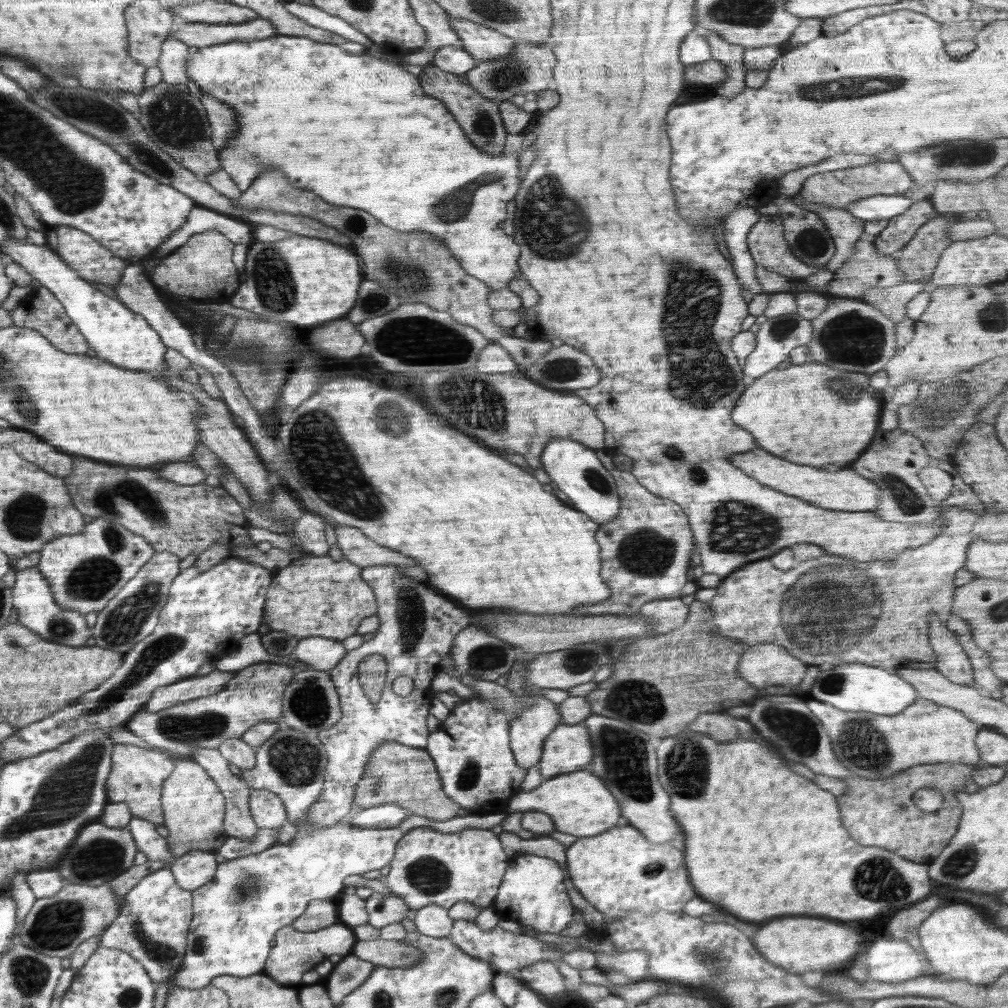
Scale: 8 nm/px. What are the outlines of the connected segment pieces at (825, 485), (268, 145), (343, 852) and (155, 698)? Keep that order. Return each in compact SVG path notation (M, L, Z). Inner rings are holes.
M757 447L748 452L742 452L731 456L730 464L734 468L742 469L750 474L754 480L762 482L764 486L772 486L778 491L795 496L806 502L814 502L816 506L837 511L850 511L855 513L874 511L879 503L879 488L870 479L862 478L850 468L828 472L822 468L792 464L788 460L776 458L776 455Z
M275 34L270 38L255 41L228 41L212 46L199 47L194 54L187 56L186 74L200 88L202 93L209 94L218 100L230 102L234 110L238 112L240 120L240 130L236 130L236 136L230 144L225 144L228 148L218 151L219 163L222 170L225 170L231 179L237 184L241 192L248 190L250 183L268 168L278 168L282 170L288 180L298 186L298 188L310 188L314 194L322 196L326 202L332 204L348 204L350 208L362 210L374 216L381 224L394 230L407 232L424 231L435 241L444 243L450 254L459 261L461 267L474 278L485 282L491 289L500 290L509 287L509 284L521 276L518 258L520 258L520 247L514 242L512 236L502 231L501 225L508 219L507 203L516 197L521 178L518 168L518 154L514 152L503 153L501 155L491 155L478 150L477 146L466 136L454 115L433 96L426 96L420 88L419 77L402 70L400 65L394 65L390 61L380 60L372 57L368 53L348 54L345 50L340 50L338 46L330 43L316 42L312 38L297 37L294 35Z
M497 810L485 814L455 816L444 821L411 814L398 826L387 829L355 827L340 822L325 827L297 827L292 840L269 846L258 854L244 856L236 860L226 860L217 866L215 875L204 885L192 891L193 917L187 934L186 956L179 969L173 974L171 982L183 988L203 989L217 976L232 975L249 977L263 974L265 962L272 948L275 932L283 926L291 925L309 905L318 899L333 900L343 894L346 888L342 882L346 876L364 874L370 870L380 870L392 862L396 845L409 830L430 827L446 833L458 832L465 828L491 830L500 824L508 814L506 810Z
M216 669L211 674L195 675L178 680L169 686L160 686L154 690L144 709L146 712L160 712L182 702L211 696L224 689L226 683L232 680L232 676L234 672L220 672Z

